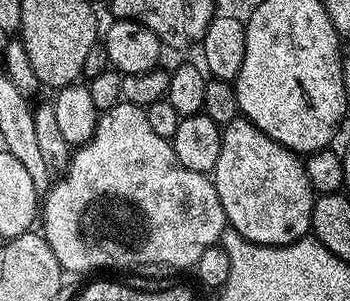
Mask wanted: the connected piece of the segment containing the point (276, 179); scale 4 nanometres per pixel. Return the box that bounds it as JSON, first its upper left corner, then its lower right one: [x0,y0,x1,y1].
[214,117,314,247]

